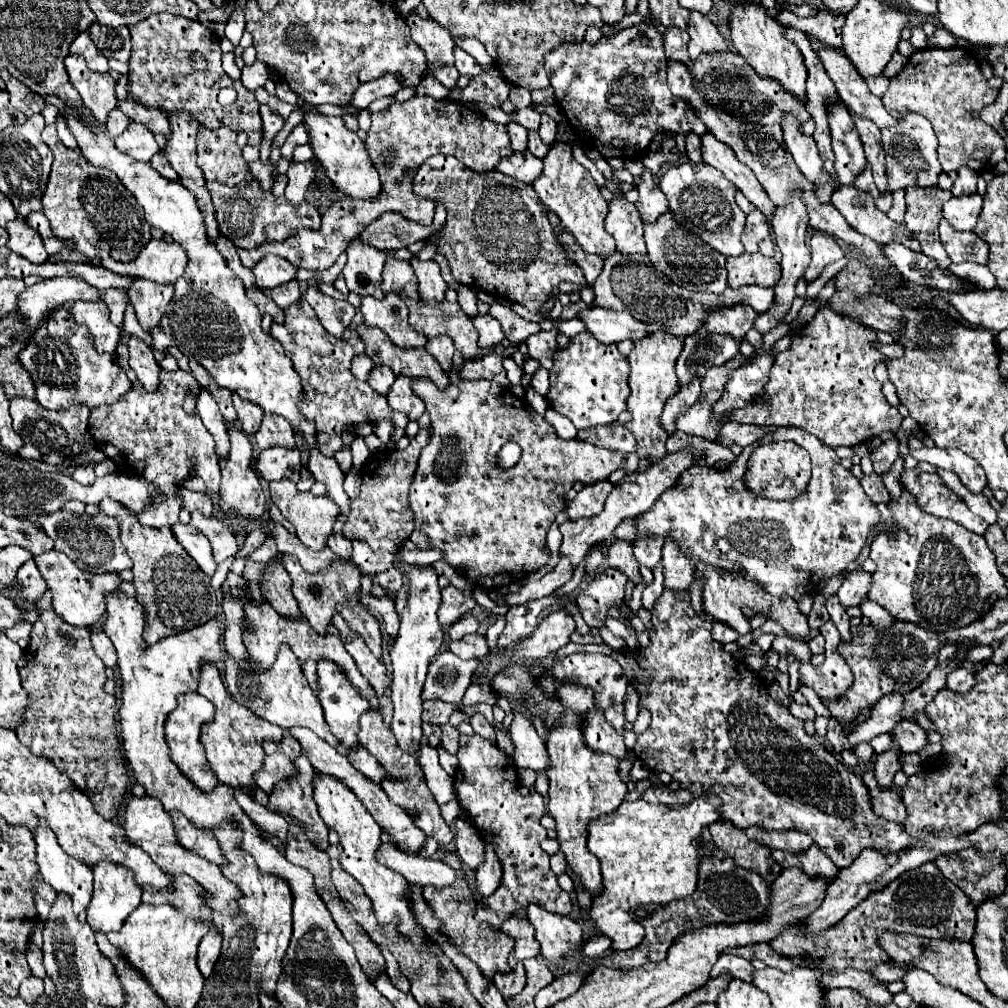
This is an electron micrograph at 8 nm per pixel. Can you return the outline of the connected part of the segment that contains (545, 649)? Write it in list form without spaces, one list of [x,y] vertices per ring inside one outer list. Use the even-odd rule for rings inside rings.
[[[565,608],[551,612],[541,620],[537,630],[529,638],[521,640],[515,646],[513,660],[525,660],[525,658],[539,660],[551,652],[557,652],[569,642],[569,636],[573,632],[575,632],[575,620],[573,616],[569,616]]]

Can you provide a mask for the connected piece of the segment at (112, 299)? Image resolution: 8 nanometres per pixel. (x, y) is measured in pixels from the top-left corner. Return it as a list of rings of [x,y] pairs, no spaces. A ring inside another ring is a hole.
[[[109,288],[109,290],[99,290],[99,298],[101,302],[107,304],[109,312],[111,312],[111,322],[115,326],[119,326],[123,322],[123,314],[125,308],[131,304],[127,290],[119,290],[119,288]]]

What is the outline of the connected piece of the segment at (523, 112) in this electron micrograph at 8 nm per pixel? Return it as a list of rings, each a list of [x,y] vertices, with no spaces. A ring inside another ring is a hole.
[[[529,106],[529,108],[521,108],[517,114],[517,122],[523,124],[527,130],[537,130],[539,128],[539,114]]]

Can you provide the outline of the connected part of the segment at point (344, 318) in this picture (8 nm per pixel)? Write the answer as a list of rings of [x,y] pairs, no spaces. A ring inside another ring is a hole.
[[[309,286],[305,292],[305,300],[315,308],[323,328],[327,328],[333,336],[343,338],[343,332],[349,328],[355,308],[347,300],[335,300],[325,296],[319,288]]]

